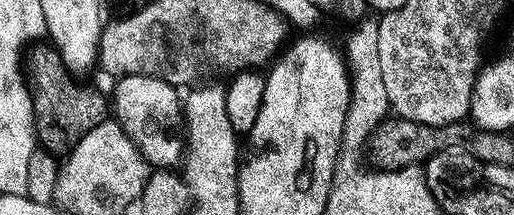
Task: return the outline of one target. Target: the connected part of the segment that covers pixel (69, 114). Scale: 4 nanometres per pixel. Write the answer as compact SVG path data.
M34 43L24 53L24 76L34 101L36 141L50 153L69 154L83 135L108 120L108 97L90 85L81 85L57 49L49 43Z

